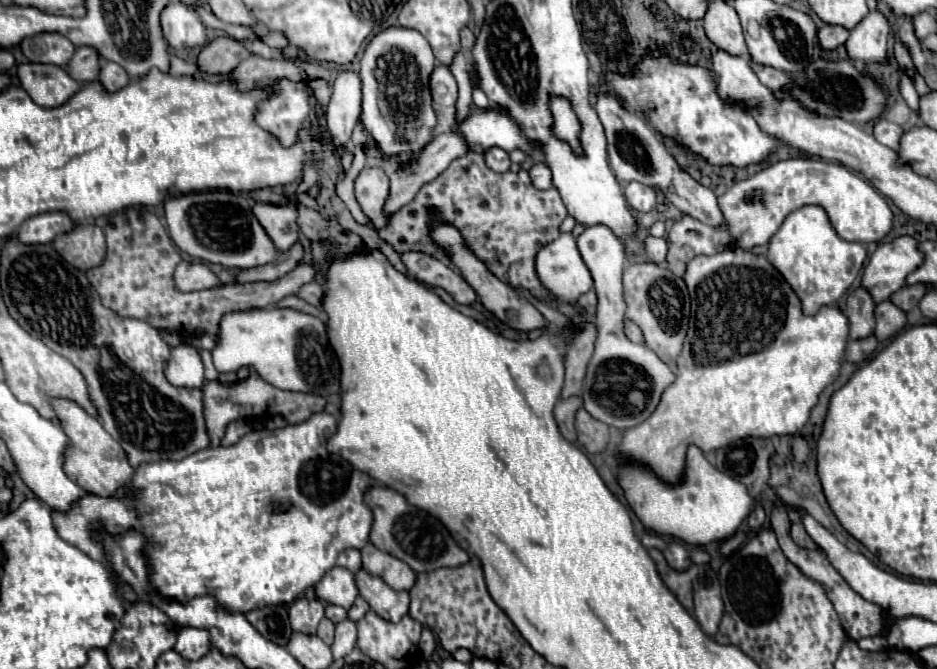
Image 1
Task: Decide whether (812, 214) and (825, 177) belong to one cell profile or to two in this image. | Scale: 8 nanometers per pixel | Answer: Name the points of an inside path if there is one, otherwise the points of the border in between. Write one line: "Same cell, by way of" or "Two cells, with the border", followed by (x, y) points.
Two cells, with the border (785, 219), (792, 211), (796, 211), (796, 209), (804, 207), (804, 205), (819, 205), (826, 210), (835, 230)

